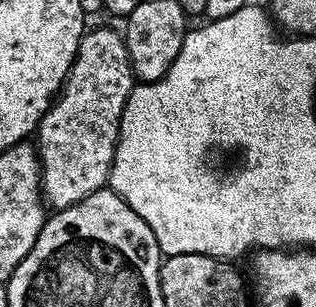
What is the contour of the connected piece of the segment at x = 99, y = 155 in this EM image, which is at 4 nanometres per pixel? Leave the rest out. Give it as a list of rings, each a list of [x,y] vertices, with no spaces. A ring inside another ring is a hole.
[[[109,27],[86,30],[65,84],[35,132],[37,158],[41,161],[41,194],[50,208],[75,205],[108,184],[123,109],[134,86],[124,34]]]

